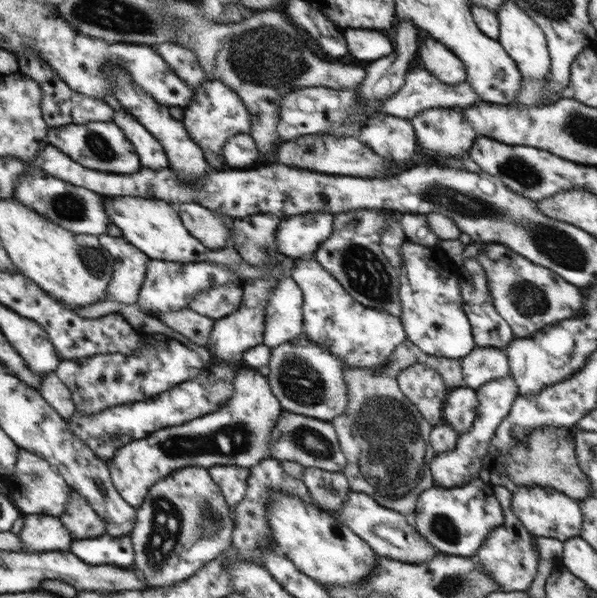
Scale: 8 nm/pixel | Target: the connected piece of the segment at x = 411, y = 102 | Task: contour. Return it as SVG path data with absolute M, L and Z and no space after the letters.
M412 62L405 76L405 84L400 90L381 103L379 111L382 113L401 116L404 119L412 119L419 113L435 107L467 108L470 105L481 102L483 99L465 81L456 85L450 85L436 79L426 69L422 69L417 62Z

